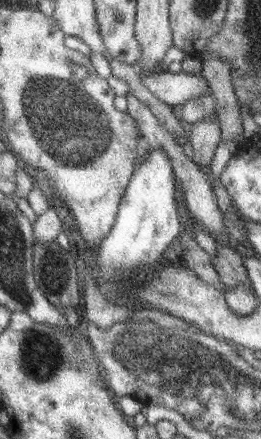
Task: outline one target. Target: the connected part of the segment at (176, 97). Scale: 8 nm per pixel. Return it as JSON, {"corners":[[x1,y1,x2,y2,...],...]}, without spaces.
{"corners":[[160,71,159,73,148,73,148,75,140,73,140,78,157,99,175,109,180,108,194,97,205,96,206,91,210,89,208,81,201,73,194,75,184,71,176,74]]}

